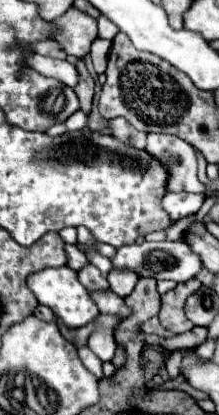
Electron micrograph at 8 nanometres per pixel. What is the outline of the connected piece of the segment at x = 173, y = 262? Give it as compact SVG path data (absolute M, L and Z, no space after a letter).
M182 239L182 241L160 241L160 243L148 243L144 241L142 245L124 245L118 249L118 253L112 257L114 269L132 269L134 273L140 273L142 277L154 277L154 279L172 279L176 283L184 283L192 277L196 277L202 269L200 257L192 251L192 247Z

